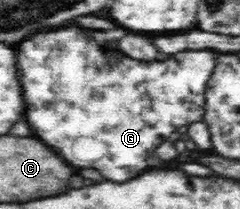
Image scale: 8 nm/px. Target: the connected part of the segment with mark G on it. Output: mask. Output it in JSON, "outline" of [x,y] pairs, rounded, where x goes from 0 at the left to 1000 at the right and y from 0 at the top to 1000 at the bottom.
{"outline":[[[329,129],[171,158],[79,215],[79,359],[104,464],[104,560],[146,656],[313,799],[396,799],[463,866],[529,866],[613,809],[613,751],[746,598],[829,579],[850,545],[850,450],[896,330],[904,254],[871,234],[771,244],[688,292],[554,292],[504,244],[438,244]]]}

